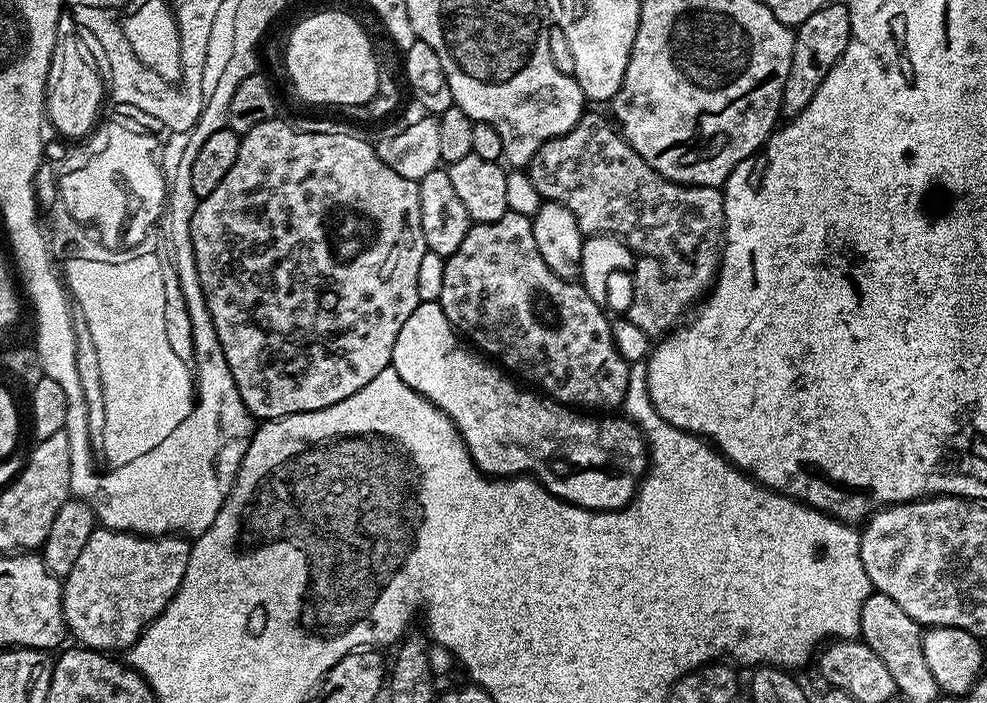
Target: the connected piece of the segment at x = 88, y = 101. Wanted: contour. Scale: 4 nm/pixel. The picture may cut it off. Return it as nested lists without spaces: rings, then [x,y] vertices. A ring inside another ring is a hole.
[[[55,24],[52,27],[52,49],[48,54],[47,65],[43,67],[42,88],[42,122],[50,130],[60,128],[59,135],[64,138],[75,138],[81,135],[82,129],[92,126],[92,106],[106,98],[106,81],[93,72],[52,72],[56,56],[60,64],[56,68],[89,68],[86,59],[92,52],[72,52],[72,28],[74,24]]]

